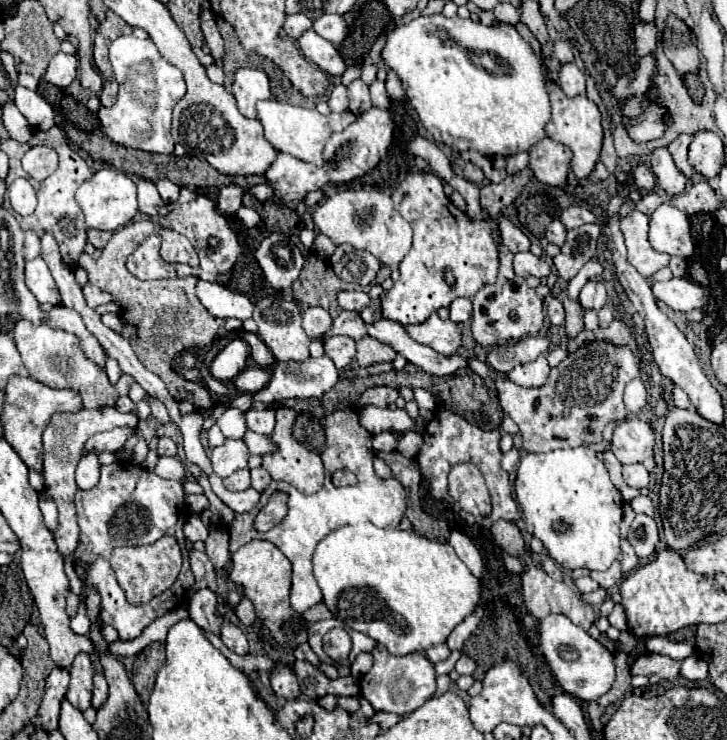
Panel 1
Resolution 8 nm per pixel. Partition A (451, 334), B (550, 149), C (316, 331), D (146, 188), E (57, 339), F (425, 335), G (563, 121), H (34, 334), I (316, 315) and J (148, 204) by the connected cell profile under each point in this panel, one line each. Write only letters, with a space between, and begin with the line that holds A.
A F
B
C I
D J
E H
G

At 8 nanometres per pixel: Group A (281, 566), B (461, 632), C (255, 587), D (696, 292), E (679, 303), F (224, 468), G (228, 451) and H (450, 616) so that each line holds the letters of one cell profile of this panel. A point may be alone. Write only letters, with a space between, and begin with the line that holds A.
A C
B
D E
F G
H

